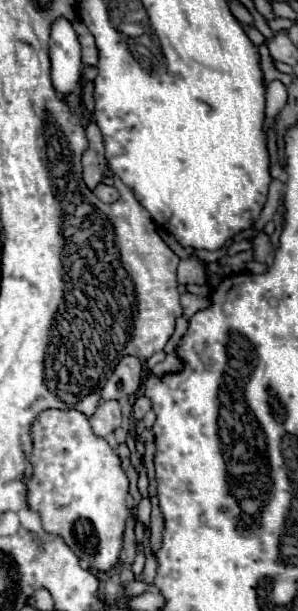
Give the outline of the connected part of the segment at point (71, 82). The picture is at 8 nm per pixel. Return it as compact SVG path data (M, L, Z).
M65 17L55 19L51 25L49 57L55 91L69 95L81 79L81 45L71 21Z

